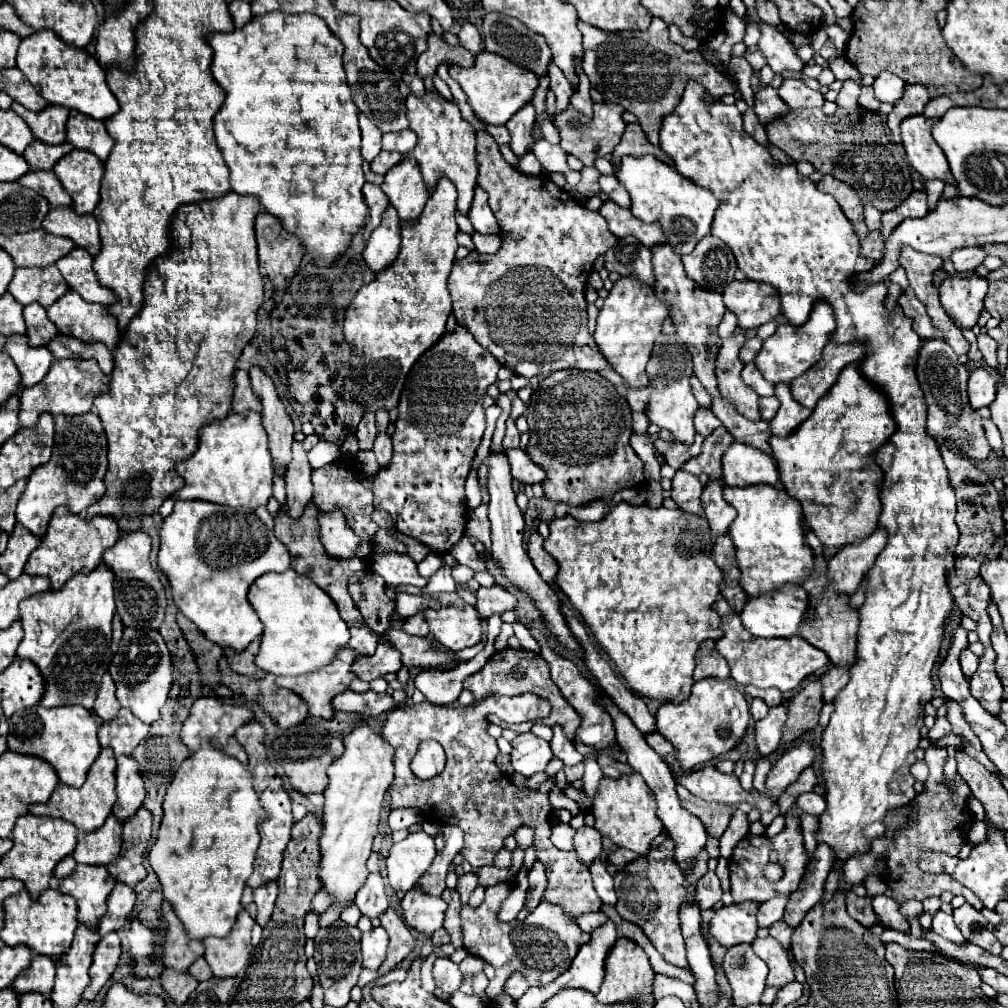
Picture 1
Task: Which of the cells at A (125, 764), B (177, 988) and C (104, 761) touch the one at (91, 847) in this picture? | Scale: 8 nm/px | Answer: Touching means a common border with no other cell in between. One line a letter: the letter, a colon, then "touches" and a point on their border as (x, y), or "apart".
A: touches (117, 817)
B: apart
C: touches (96, 829)

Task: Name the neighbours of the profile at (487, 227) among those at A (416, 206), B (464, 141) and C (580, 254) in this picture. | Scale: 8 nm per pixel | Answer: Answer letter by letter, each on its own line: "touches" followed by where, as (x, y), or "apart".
A: apart
B: touches (471, 201)
C: touches (490, 208)

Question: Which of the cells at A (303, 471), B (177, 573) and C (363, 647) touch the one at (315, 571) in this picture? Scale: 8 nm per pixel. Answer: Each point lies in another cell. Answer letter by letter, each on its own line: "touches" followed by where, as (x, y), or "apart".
A: touches (301, 516)
B: touches (281, 542)
C: touches (357, 627)

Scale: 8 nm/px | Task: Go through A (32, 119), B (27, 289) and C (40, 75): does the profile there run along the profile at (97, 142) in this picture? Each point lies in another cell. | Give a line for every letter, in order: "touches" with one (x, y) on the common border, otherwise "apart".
A: touches (65, 128)
B: apart
C: touches (86, 115)

